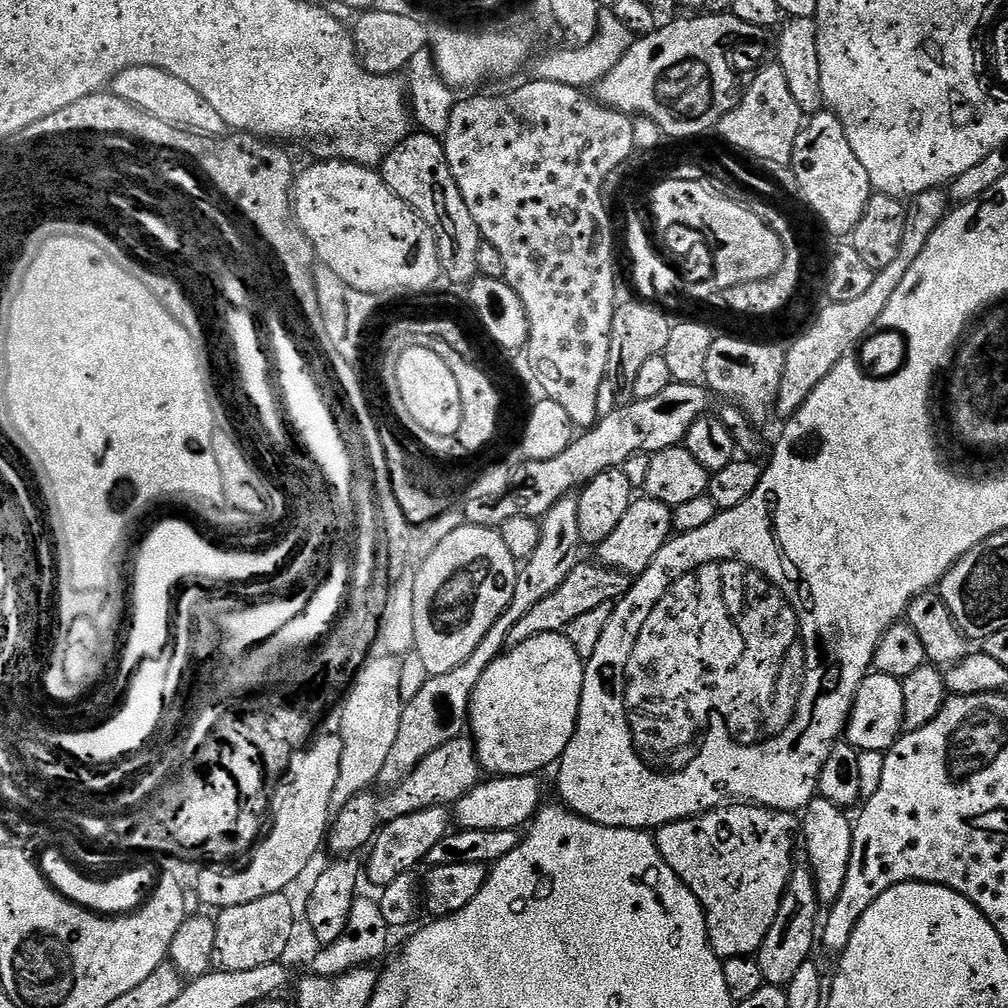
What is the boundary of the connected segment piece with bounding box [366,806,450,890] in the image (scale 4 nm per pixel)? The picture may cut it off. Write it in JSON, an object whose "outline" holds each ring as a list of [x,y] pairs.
{"outline":[[[447,807],[427,808],[418,810],[418,814],[406,814],[393,820],[388,820],[376,833],[367,853],[366,880],[377,884],[377,889],[383,890],[388,884],[394,882],[399,875],[411,873],[415,864],[424,864],[430,850],[438,846],[438,842],[447,836],[450,831],[450,812]]]}

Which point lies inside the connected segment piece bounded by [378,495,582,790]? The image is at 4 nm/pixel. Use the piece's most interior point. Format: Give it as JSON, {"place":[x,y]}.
{"place":[438,714]}

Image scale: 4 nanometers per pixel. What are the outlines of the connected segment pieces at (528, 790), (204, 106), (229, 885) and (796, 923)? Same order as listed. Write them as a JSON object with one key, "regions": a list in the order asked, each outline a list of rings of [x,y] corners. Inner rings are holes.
{"regions":[[[[539,775],[497,776],[474,786],[454,805],[454,820],[463,830],[510,830],[531,825],[544,800],[544,784]],[[544,800],[544,801],[543,801]],[[524,824],[524,825],[523,825]]],[[[130,66],[122,70],[112,79],[110,91],[122,98],[122,102],[130,102],[138,110],[146,114],[154,114],[154,118],[162,118],[162,122],[174,124],[184,129],[185,132],[194,132],[197,136],[223,137],[226,125],[222,114],[198,94],[182,78],[174,78],[174,74],[166,74],[166,70],[158,70],[154,66]]],[[[339,734],[328,735],[332,736],[317,735],[311,743],[292,755],[287,772],[281,775],[270,796],[272,829],[269,830],[268,837],[266,832],[263,839],[251,849],[252,861],[241,872],[232,872],[229,876],[223,876],[216,866],[201,867],[204,869],[196,876],[196,896],[206,907],[223,910],[230,906],[242,906],[246,902],[255,902],[257,898],[266,898],[266,894],[287,893],[288,887],[307,870],[308,863],[316,856],[316,851],[325,847],[330,821],[334,816],[332,799],[334,786],[338,782],[338,766],[342,766],[342,738]]],[[[808,866],[793,867],[792,877],[784,891],[784,897],[778,910],[778,918],[774,918],[774,926],[770,926],[770,934],[762,942],[758,959],[762,966],[762,978],[768,986],[786,986],[798,974],[798,966],[809,963],[812,943],[818,940],[818,920],[816,924],[816,879]]]]}

